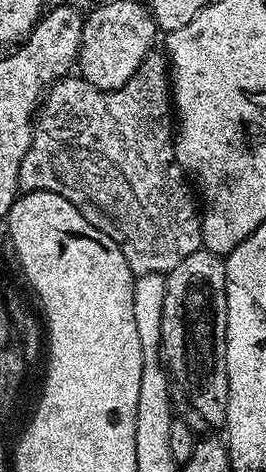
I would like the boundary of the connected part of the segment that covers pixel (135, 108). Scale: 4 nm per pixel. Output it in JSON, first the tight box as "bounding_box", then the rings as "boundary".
{"bounding_box":[18,49,203,277],"boundary":[[[158,49],[150,50],[144,57],[144,61],[140,61],[140,69],[136,69],[136,73],[132,73],[132,77],[128,77],[128,81],[124,81],[124,85],[120,85],[120,89],[115,91],[96,89],[92,85],[88,85],[86,79],[71,73],[51,83],[45,92],[44,98],[36,111],[36,122],[32,127],[28,153],[24,153],[24,159],[20,161],[18,185],[23,192],[51,191],[60,197],[64,197],[64,201],[72,201],[72,205],[76,205],[76,209],[84,217],[84,221],[96,225],[96,229],[100,229],[100,233],[104,233],[108,237],[112,237],[112,241],[116,241],[120,253],[124,253],[124,261],[128,261],[130,270],[138,277],[142,277],[142,275],[165,276],[172,269],[176,269],[176,265],[180,265],[180,261],[184,261],[184,257],[188,257],[188,253],[203,250],[200,203],[195,192],[194,195],[190,192],[191,184],[188,182],[188,176],[174,156],[176,123],[172,118],[171,99],[172,84],[168,74],[168,59]]]}

